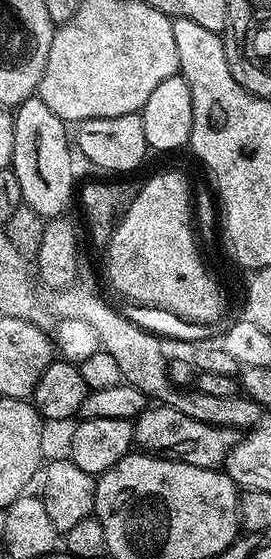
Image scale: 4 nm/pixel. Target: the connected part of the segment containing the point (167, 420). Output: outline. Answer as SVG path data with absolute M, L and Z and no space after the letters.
M149 406L134 421L134 440L145 453L162 456L166 460L186 462L199 468L219 469L228 452L235 446L238 432L235 428L216 428L203 424L176 408Z

